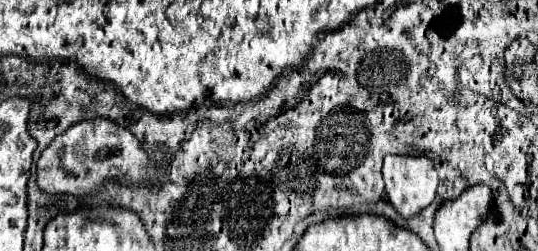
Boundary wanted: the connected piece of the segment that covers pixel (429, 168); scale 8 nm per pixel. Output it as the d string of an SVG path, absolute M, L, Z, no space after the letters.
M387 155L383 161L383 179L385 179L387 201L405 219L417 215L435 199L437 183L439 183L433 161L427 157L411 157L411 155Z

